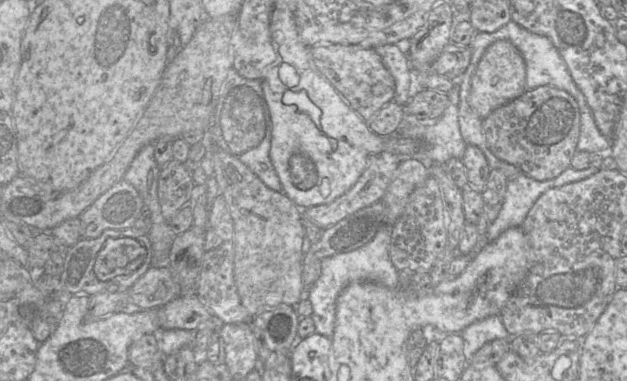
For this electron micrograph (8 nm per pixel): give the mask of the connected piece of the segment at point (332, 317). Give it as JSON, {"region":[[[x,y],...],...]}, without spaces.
{"region":[[[383,225],[374,238],[366,245],[345,253],[336,254],[321,260],[321,274],[309,288],[305,297],[312,304],[312,319],[315,332],[331,338],[336,320],[336,300],[342,290],[352,282],[371,281],[389,289],[397,289],[399,271],[393,265],[389,255],[393,225]]]}

